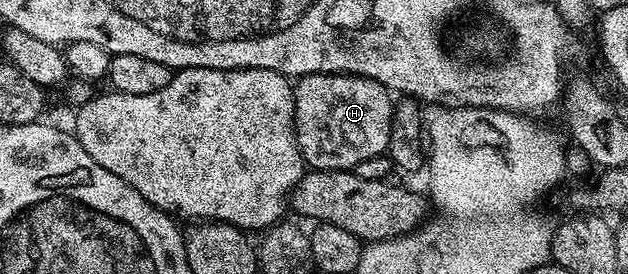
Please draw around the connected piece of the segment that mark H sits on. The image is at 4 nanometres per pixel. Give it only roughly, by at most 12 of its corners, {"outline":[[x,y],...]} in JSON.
{"outline":[[303,75],[294,132],[315,171],[387,154],[396,106],[363,75]]}

